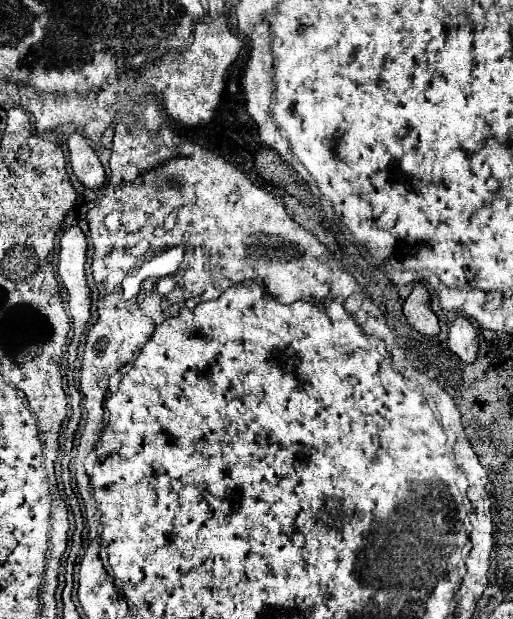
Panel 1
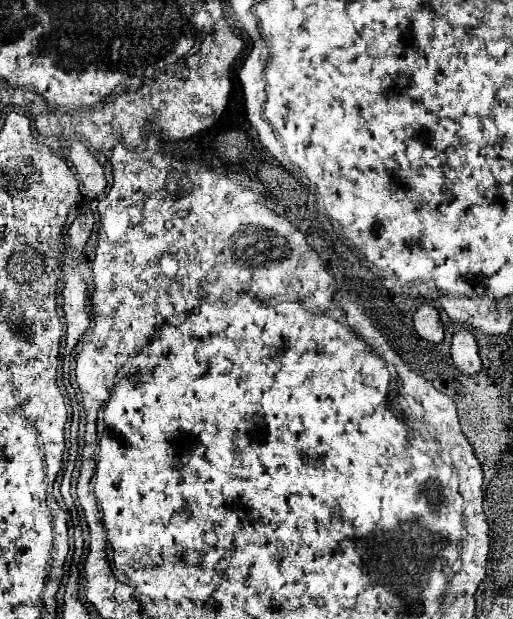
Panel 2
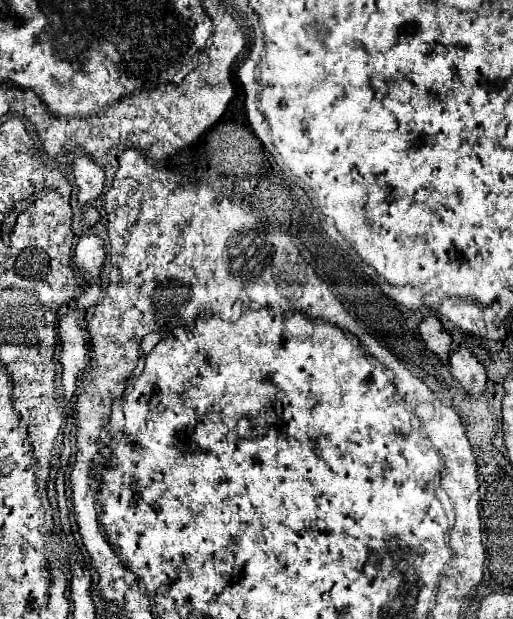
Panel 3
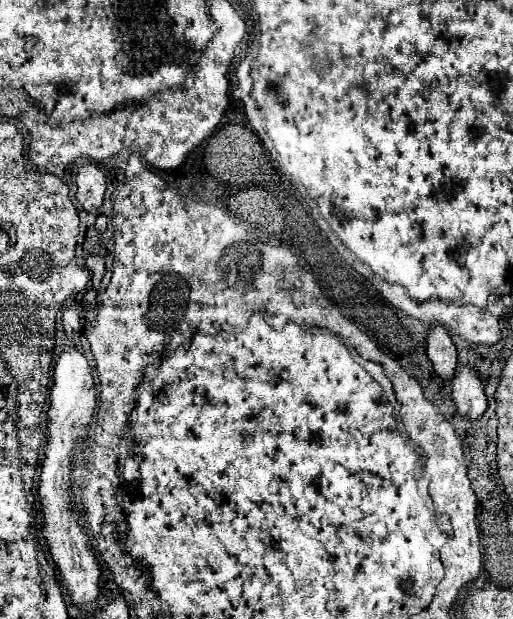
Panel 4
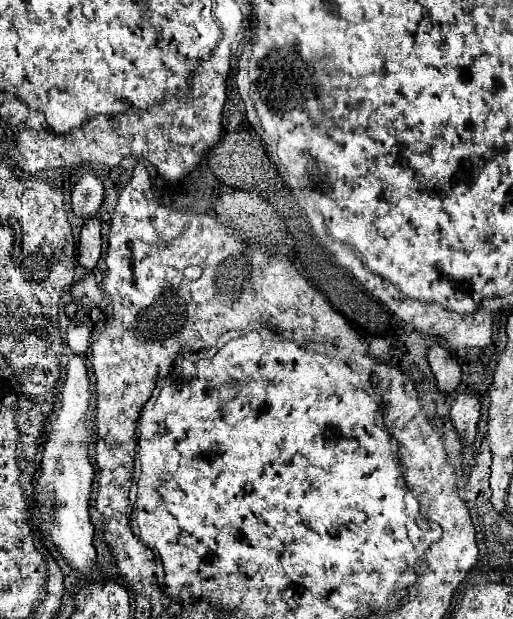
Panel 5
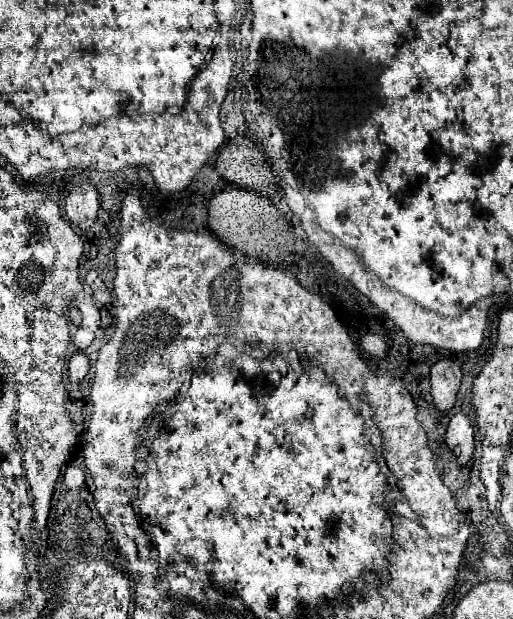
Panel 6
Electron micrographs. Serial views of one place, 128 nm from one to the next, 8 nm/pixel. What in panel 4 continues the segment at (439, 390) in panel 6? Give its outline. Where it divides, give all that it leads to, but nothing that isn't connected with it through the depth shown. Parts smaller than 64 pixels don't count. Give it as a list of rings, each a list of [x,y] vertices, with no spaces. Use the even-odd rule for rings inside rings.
[[[434,326],[428,334],[428,348],[426,354],[434,364],[434,372],[442,380],[452,380],[456,372],[456,348],[450,340],[450,334],[442,326]]]

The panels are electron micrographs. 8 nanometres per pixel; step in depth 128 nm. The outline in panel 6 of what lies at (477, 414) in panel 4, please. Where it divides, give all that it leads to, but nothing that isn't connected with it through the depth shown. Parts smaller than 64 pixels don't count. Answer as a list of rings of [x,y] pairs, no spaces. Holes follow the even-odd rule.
[[[454,414],[446,430],[446,444],[456,456],[458,466],[464,466],[474,452],[474,430],[466,414]]]

